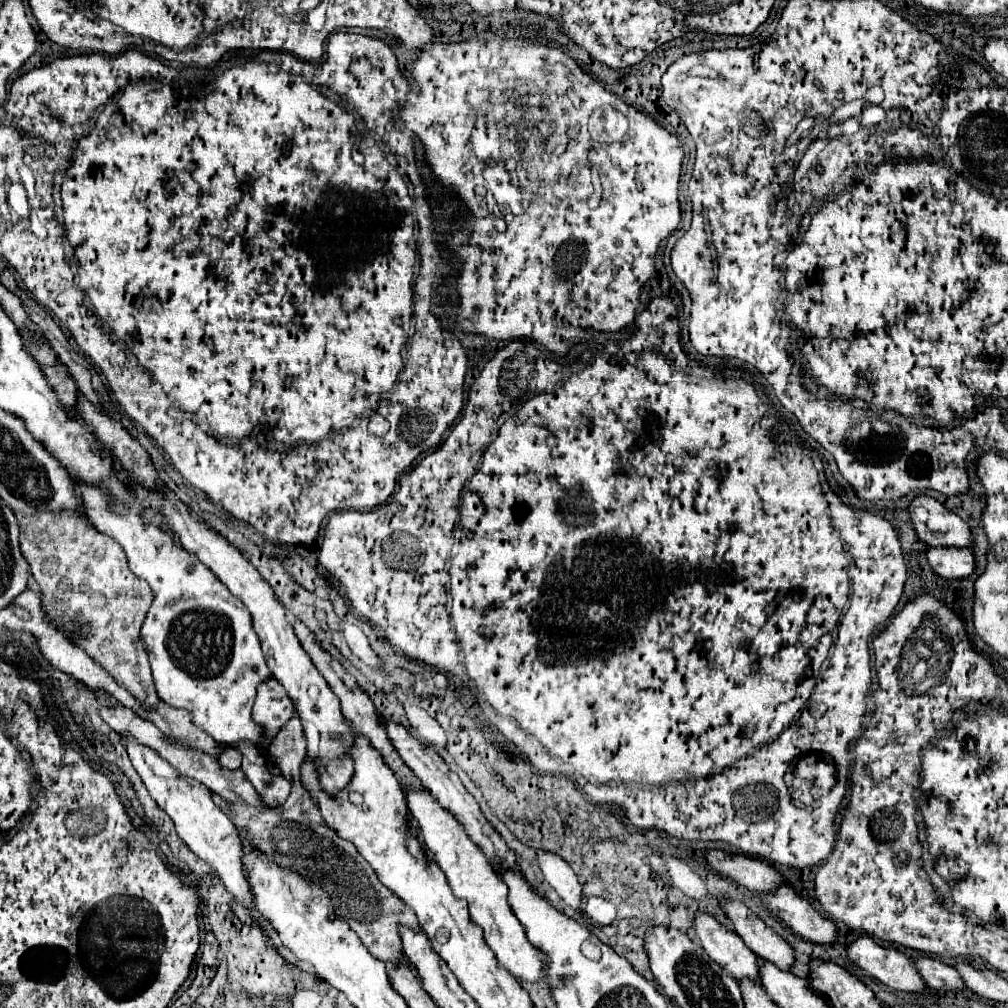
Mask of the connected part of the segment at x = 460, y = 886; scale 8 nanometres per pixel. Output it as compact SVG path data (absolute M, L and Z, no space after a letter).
M402 787L402 789L408 801L408 809L420 825L420 833L426 847L434 853L434 859L440 865L440 869L444 869L454 895L468 903L470 919L478 927L482 927L484 941L496 953L500 967L526 981L536 981L540 977L546 977L542 955L526 939L524 927L520 925L516 915L512 915L512 909L508 907L508 899L506 899L508 887L504 885L504 881L498 879L488 857L484 857L480 847L472 843L472 839L464 833L464 827L456 821L456 817L450 811L444 811L428 789L424 787Z

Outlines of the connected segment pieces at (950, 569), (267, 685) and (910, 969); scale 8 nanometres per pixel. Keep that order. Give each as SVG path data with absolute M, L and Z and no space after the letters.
M928 547L926 557L928 557L932 569L944 579L966 579L976 569L972 549Z
M276 679L264 681L264 685L258 687L252 715L254 715L256 723L264 725L264 741L258 747L262 753L266 753L266 749L272 743L272 739L276 737L278 729L288 721L288 717L292 717L292 713L294 713L292 701Z
M858 937L852 941L848 945L848 955L860 969L876 977L892 991L920 993L926 989L924 979L908 955L896 949L884 949L876 945L872 937Z

